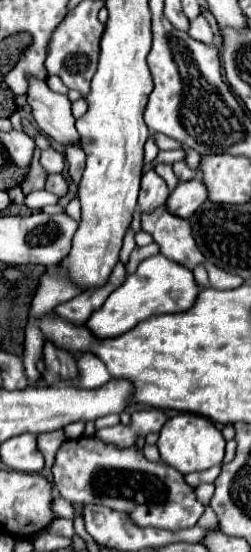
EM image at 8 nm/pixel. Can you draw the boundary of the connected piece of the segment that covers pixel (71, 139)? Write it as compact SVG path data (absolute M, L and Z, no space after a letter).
M28 76L28 104L32 106L32 116L42 134L58 140L60 144L78 144L80 136L74 126L72 102L64 94L56 94L48 88L46 80Z

